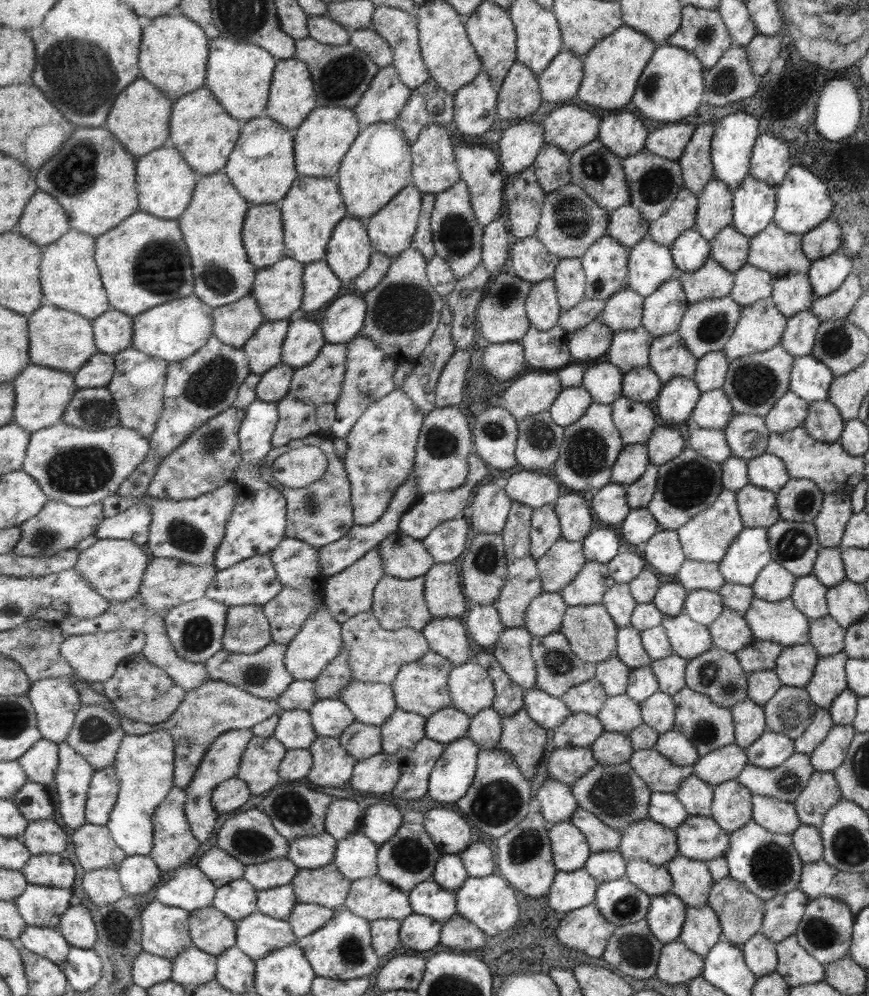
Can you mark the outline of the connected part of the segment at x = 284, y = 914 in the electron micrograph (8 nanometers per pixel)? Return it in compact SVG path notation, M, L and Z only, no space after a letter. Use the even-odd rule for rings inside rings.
M292 884L258 891L258 910L281 920L290 920L298 903L298 896Z

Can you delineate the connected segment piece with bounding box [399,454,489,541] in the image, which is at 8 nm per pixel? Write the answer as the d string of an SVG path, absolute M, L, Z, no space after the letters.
M471 454L470 475L462 487L450 491L429 493L425 497L420 498L420 500L411 507L411 510L403 516L399 530L422 541L431 535L431 532L433 532L435 528L438 528L442 523L446 523L447 520L453 520L453 518L459 519L459 514L464 514L463 510L465 510L469 498L471 498L473 494L476 494L477 490L482 486L481 482L485 481L487 474L489 474L487 464L479 458L478 454Z

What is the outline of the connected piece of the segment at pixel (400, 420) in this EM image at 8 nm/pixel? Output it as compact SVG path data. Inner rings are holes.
M395 389L374 402L348 434L349 451L343 458L350 477L355 525L365 526L378 522L390 506L395 492L414 472L418 436L421 434L426 413L403 390Z

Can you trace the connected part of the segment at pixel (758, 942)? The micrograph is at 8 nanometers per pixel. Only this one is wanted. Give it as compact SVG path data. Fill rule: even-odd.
M760 932L747 939L739 948L745 956L747 969L750 969L755 978L774 972L776 968L774 942Z

